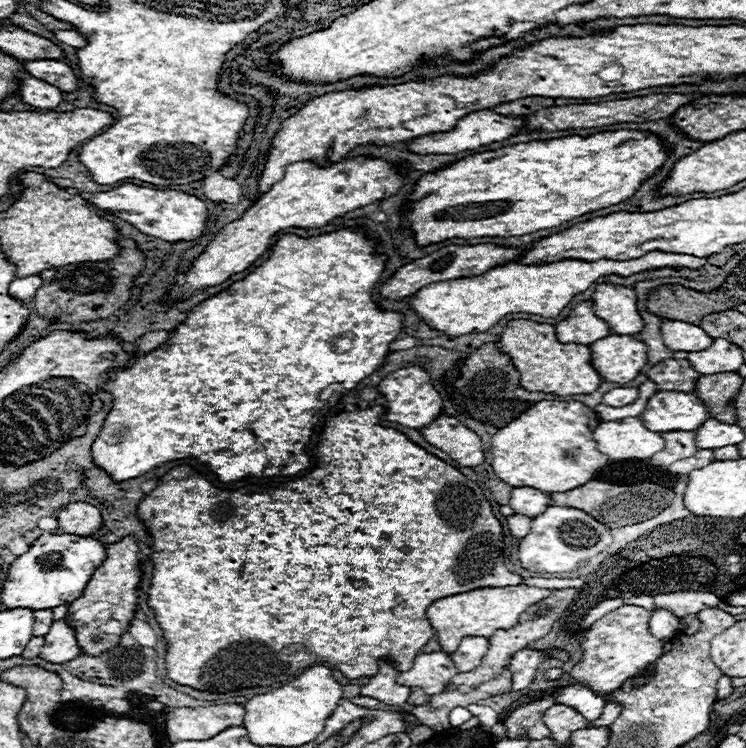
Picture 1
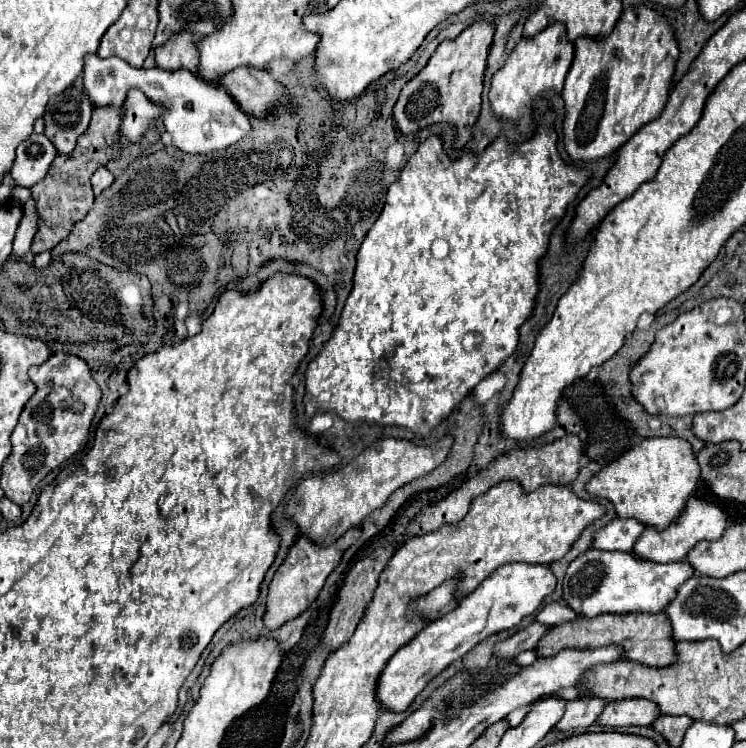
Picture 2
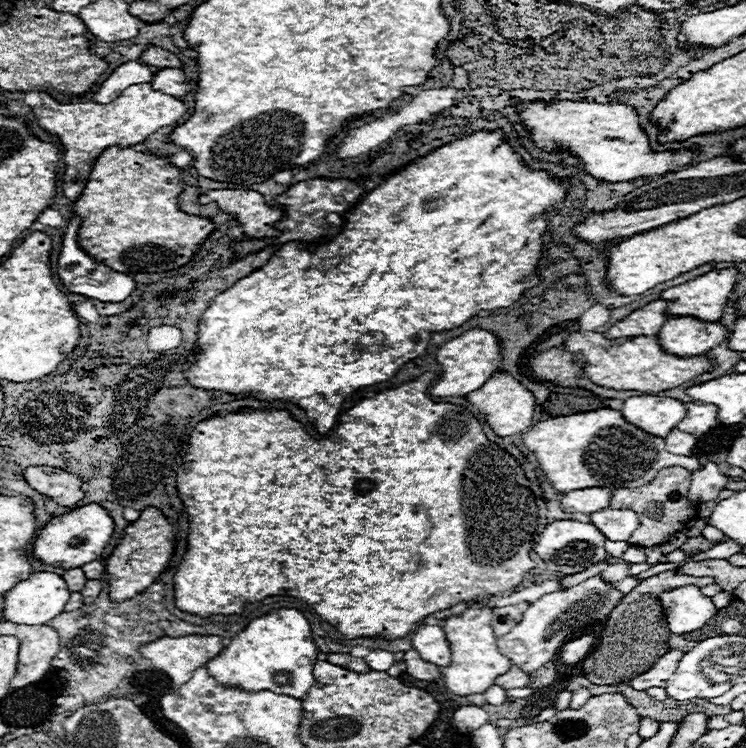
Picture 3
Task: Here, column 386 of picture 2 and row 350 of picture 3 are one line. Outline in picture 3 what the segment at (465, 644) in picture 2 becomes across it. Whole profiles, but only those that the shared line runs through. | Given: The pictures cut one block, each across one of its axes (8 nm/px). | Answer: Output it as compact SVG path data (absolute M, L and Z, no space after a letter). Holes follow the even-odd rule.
M668 320L658 334L662 350L674 356L706 354L726 338L728 328L718 322L700 324L700 320Z

